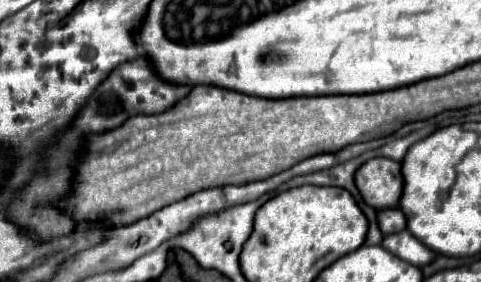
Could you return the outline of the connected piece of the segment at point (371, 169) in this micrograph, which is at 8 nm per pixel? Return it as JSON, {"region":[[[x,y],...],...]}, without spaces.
{"region":[[[387,157],[365,161],[355,173],[355,185],[367,205],[387,209],[399,203],[403,191],[401,165]]]}

